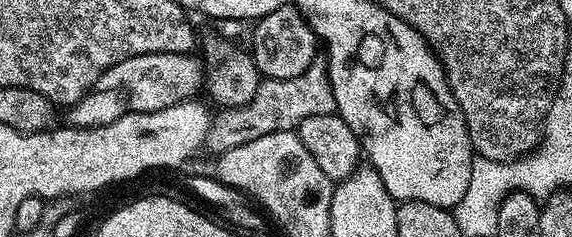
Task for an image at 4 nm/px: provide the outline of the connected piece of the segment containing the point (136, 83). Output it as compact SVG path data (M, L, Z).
M145 53L110 65L93 87L69 110L71 126L95 129L116 123L129 113L151 113L199 96L204 85L204 65L190 53Z

